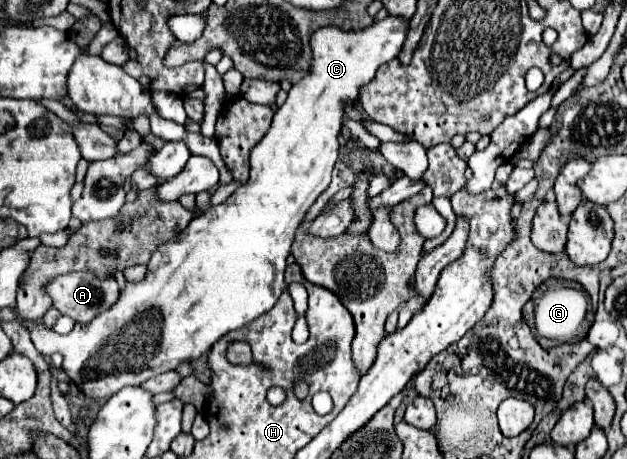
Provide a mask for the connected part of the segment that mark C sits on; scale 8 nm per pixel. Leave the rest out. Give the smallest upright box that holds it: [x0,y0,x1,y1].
[32,16,408,398]

